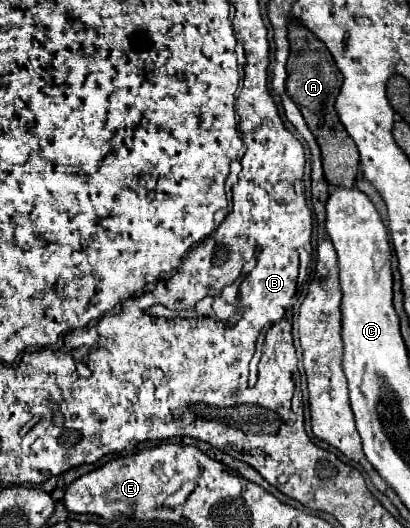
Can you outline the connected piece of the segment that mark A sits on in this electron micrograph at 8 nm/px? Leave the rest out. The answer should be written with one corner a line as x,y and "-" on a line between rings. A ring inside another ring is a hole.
291,18
289,20
289,60
287,60
287,94
293,98
293,102
299,106
309,130
313,132
319,148
321,148
321,160
325,178
331,186
343,186
351,188
355,184
357,176
357,164
359,164
359,152
353,142
353,138
347,134
343,124
339,122
339,116
335,112
335,98
341,88
343,76
337,72
337,66
333,58
329,56
329,50
321,44
321,40
309,32
301,20

